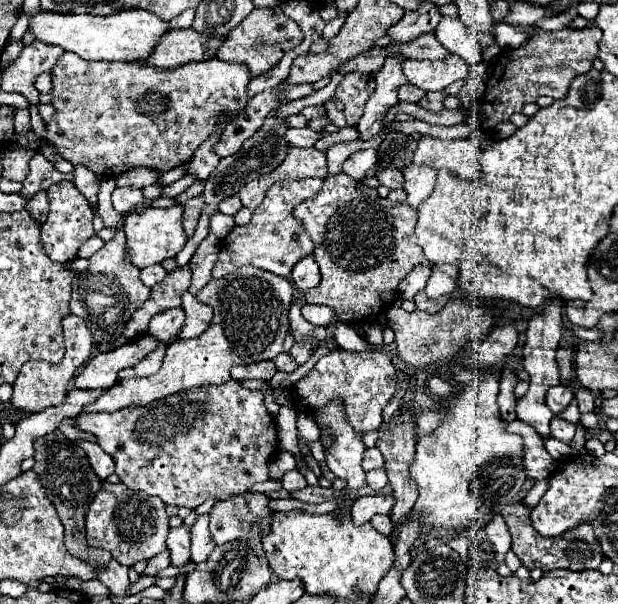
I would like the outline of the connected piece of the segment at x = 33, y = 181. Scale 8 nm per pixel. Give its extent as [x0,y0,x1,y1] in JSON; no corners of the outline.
[20,152,72,200]

